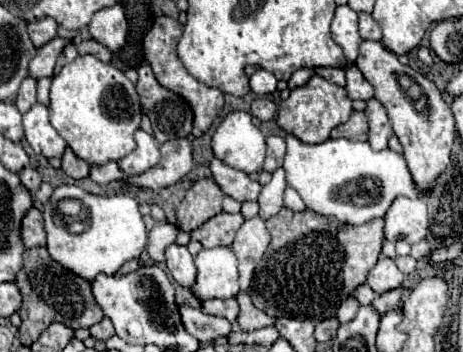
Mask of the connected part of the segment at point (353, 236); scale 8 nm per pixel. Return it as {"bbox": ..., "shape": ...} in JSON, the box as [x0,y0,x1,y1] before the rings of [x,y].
{"bbox":[251,207,385,323],"shape":[[[283,207],[275,217],[267,219],[273,239],[251,283],[253,305],[271,317],[311,319],[315,323],[333,317],[341,301],[357,285],[365,283],[369,269],[377,263],[385,241],[383,225],[385,219],[349,225],[311,209],[297,213]]]}

